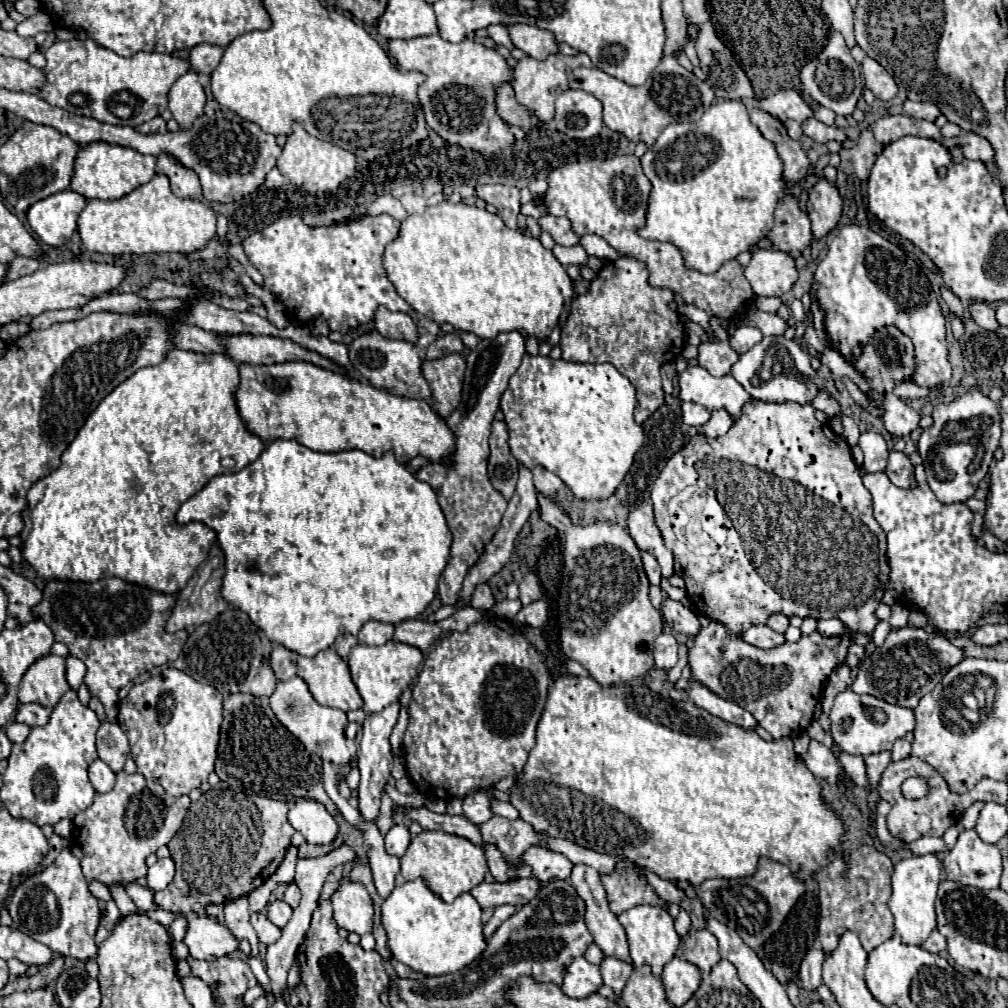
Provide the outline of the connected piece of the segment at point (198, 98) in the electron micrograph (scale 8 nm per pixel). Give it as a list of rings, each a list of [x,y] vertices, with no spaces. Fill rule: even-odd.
[[[194,72],[180,76],[168,92],[168,110],[182,130],[190,128],[196,116],[202,116],[206,94]]]

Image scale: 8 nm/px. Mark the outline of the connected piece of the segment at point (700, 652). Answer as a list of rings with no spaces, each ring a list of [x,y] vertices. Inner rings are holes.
[[[710,622],[696,634],[694,646],[688,650],[692,680],[704,684],[716,696],[752,712],[758,724],[768,734],[772,734],[772,738],[796,738],[810,726],[814,708],[822,698],[824,684],[832,670],[844,664],[848,646],[852,642],[864,646],[870,640],[868,634],[854,634],[850,630],[846,630],[844,636],[820,636],[820,644],[812,642],[810,636],[820,634],[812,632],[802,636],[794,644],[786,642],[780,648],[762,650],[746,644],[740,636],[728,632],[724,624]]]

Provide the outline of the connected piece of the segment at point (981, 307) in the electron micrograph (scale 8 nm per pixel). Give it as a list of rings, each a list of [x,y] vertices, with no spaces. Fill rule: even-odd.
[[[974,300],[974,302],[970,302],[968,312],[970,312],[972,320],[974,320],[978,326],[982,326],[982,328],[986,328],[986,330],[996,330],[996,328],[998,328],[998,322],[996,322],[996,318],[994,318],[994,306],[990,306],[990,304],[986,304],[986,302]]]

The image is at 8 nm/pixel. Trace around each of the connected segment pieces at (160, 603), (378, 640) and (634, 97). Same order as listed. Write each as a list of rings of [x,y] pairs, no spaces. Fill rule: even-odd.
[[[104,578],[92,584],[52,580],[46,582],[44,598],[34,612],[52,628],[56,640],[68,646],[70,656],[86,664],[88,672],[84,684],[90,696],[96,696],[106,708],[106,718],[116,722],[118,690],[154,666],[176,660],[188,638],[186,630],[176,634],[164,632],[164,622],[170,616],[174,600],[176,596],[156,594],[120,578]]]
[[[370,620],[358,632],[358,642],[360,644],[370,644],[370,646],[386,644],[392,638],[392,632],[394,632],[394,626],[392,624],[378,622],[378,620]]]
[[[664,56],[660,66],[652,72],[652,78],[644,86],[628,86],[614,76],[602,72],[600,68],[574,68],[568,70],[570,88],[580,88],[596,96],[604,106],[604,124],[624,134],[632,142],[646,142],[648,146],[656,142],[660,132],[672,122],[700,120],[704,110],[712,104],[714,92],[706,82],[700,82],[692,72],[682,68],[674,56]],[[704,92],[704,98],[702,98]]]

